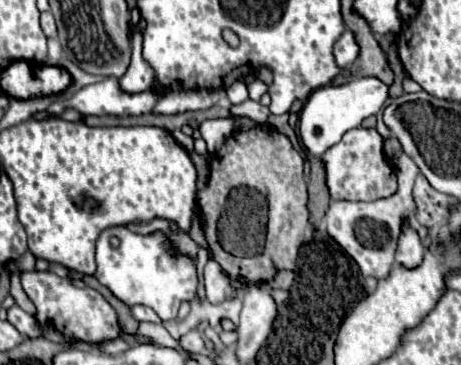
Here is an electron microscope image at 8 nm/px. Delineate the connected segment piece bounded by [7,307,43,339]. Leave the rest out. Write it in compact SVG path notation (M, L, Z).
M11 307L9 311L7 311L7 319L17 327L17 331L19 333L23 333L25 337L31 337L31 339L35 339L35 337L43 337L43 329L41 329L41 325L35 321L33 323L33 315L29 315L29 313L25 313L23 309L19 309L19 307Z

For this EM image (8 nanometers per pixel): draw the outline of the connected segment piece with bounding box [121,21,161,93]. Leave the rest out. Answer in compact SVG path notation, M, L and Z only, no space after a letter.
M139 21L139 25L135 27L133 41L131 41L131 63L127 67L127 73L121 77L121 87L127 93L139 93L141 89L161 91L157 81L153 81L153 69L149 69L149 65L145 65L145 59L141 57L141 29L143 27L145 27L145 21Z

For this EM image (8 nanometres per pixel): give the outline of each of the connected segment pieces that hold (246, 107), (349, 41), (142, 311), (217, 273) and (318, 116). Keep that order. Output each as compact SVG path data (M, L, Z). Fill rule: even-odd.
M247 99L241 105L233 105L231 107L231 113L233 113L233 117L249 117L249 119L265 125L267 123L267 117L269 117L269 107L257 103L257 101Z
M345 31L345 33L339 37L339 41L335 43L335 47L333 47L335 63L337 63L341 69L345 69L345 67L349 67L349 65L357 59L357 53L359 53L359 47L357 47L357 43L355 43L353 33Z
M133 305L131 313L133 313L133 317L135 317L137 321L151 321L151 323L161 323L159 315L157 315L157 313L155 313L151 307L145 307L145 305Z
M207 261L205 271L203 271L203 285L207 291L207 297L211 303L221 303L225 297L225 289L229 287L229 277L225 277L225 273L221 273L221 267L217 265L217 261Z
M357 77L345 85L329 85L311 93L299 115L299 137L305 151L313 157L321 157L329 147L337 145L345 131L361 125L363 119L377 115L389 97L389 87L373 77Z

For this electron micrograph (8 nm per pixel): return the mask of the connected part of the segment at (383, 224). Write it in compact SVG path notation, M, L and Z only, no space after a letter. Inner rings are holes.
M401 155L397 163L397 193L377 201L333 201L327 211L327 233L333 237L359 265L363 277L385 279L391 273L393 257L397 249L397 241L405 221L411 221L415 215L415 201L413 201L413 183L419 173L419 167L407 157Z

